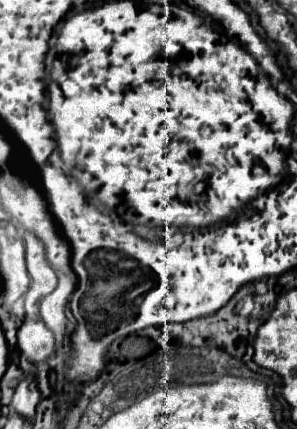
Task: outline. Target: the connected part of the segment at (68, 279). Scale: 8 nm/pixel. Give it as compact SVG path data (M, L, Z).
M57 271L57 277L59 277L59 285L57 289L47 295L47 299L43 299L41 303L41 319L47 323L47 327L51 327L51 331L55 331L55 337L57 337L57 347L61 347L63 343L63 337L65 337L65 307L67 307L67 299L77 283L77 277L73 273L63 273L63 271Z

